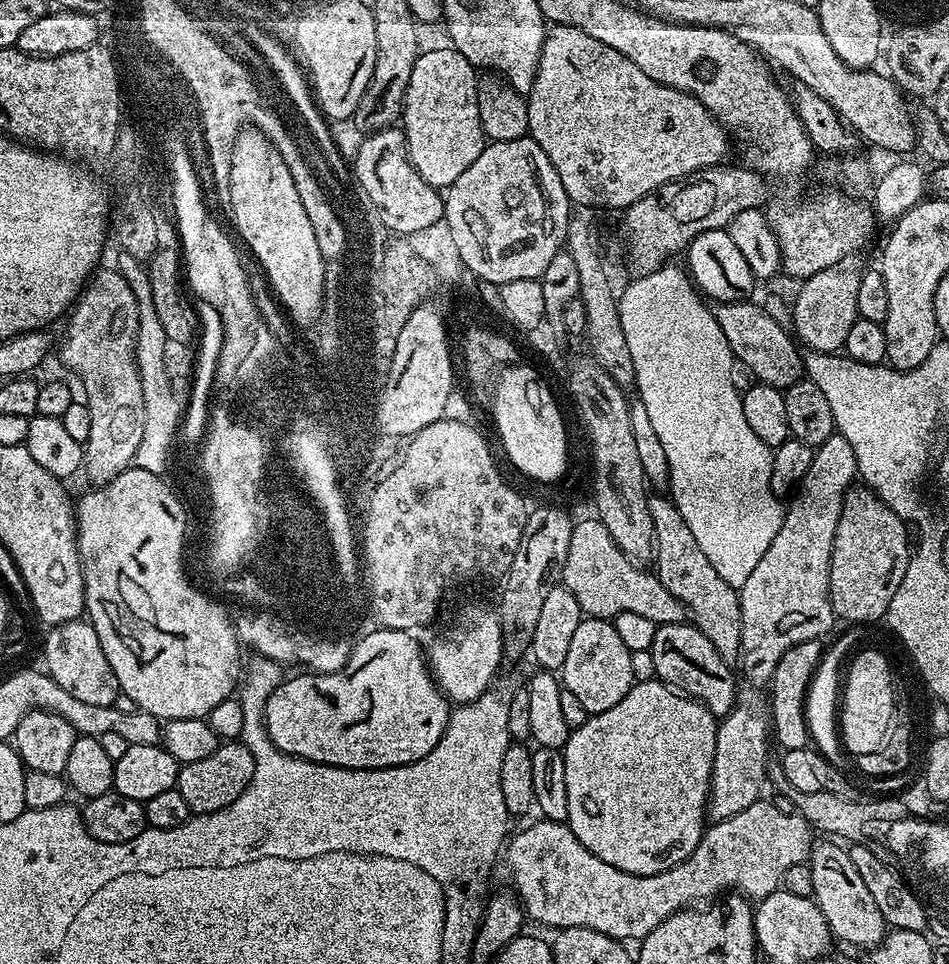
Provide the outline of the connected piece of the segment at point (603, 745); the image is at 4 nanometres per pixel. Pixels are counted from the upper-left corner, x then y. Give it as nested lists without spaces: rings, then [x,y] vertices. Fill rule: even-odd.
[[[653,678],[633,683],[622,702],[589,715],[585,724],[571,729],[562,751],[566,762],[566,823],[574,838],[602,862],[639,876],[662,874],[662,870],[690,858],[704,837],[717,723],[706,706]]]

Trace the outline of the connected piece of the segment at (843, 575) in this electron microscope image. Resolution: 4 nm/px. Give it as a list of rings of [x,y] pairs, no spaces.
[[[849,488],[842,502],[842,518],[838,518],[830,558],[830,598],[832,611],[839,619],[841,616],[852,624],[868,624],[887,617],[890,598],[894,598],[894,590],[906,578],[910,559],[908,532],[909,525],[871,488]]]

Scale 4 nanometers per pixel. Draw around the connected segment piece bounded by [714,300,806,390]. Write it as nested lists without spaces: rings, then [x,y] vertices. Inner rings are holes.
[[[735,300],[729,304],[717,303],[714,311],[718,326],[722,326],[722,334],[726,334],[726,342],[733,357],[739,363],[741,360],[756,375],[753,377],[759,383],[787,390],[805,375],[806,360],[800,357],[801,349],[790,335],[789,329],[785,325],[784,329],[766,309],[752,303],[748,300]]]

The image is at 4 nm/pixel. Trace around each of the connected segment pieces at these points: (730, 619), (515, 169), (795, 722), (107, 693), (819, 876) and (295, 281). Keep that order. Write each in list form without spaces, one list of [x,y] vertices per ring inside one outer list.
[[[649,495],[650,522],[652,523],[652,547],[654,549],[654,571],[656,577],[684,603],[688,609],[691,623],[697,630],[710,638],[710,646],[718,650],[718,654],[728,665],[732,666],[740,659],[742,646],[742,610],[740,609],[740,593],[729,586],[726,578],[710,566],[710,558],[702,554],[702,546],[694,539],[690,526],[686,526],[686,518],[678,514],[678,506],[667,495]]]
[[[525,135],[514,141],[485,143],[482,154],[478,154],[478,158],[474,158],[474,162],[470,162],[470,166],[466,166],[466,170],[462,170],[462,174],[458,174],[458,178],[446,189],[443,221],[450,228],[451,237],[454,238],[455,245],[458,246],[458,254],[461,255],[462,262],[465,263],[473,275],[485,285],[495,284],[499,286],[506,282],[516,282],[518,278],[540,280],[550,260],[565,247],[568,238],[569,211],[570,201],[566,190],[562,186],[562,178],[558,178],[558,170],[554,170],[550,158],[546,158],[546,150],[542,150],[542,146],[538,146],[538,142],[534,142],[531,136]]]
[[[806,640],[790,646],[782,658],[778,658],[778,666],[774,666],[770,693],[772,692],[772,712],[770,708],[770,732],[781,744],[784,752],[802,750],[809,747],[808,713],[808,688],[812,684],[812,676],[816,667],[826,651],[825,645],[820,640]]]
[[[87,619],[71,620],[65,624],[55,625],[52,632],[44,640],[44,664],[49,676],[66,694],[78,698],[94,706],[112,706],[114,698],[120,693],[120,683],[110,670],[110,662],[106,662],[106,654],[102,654],[102,642],[98,642],[98,634]]]
[[[813,843],[810,863],[814,874],[814,899],[826,918],[828,928],[837,941],[845,940],[848,944],[868,944],[867,946],[879,944],[886,935],[882,910],[878,910],[870,890],[866,890],[847,851],[843,847],[840,849],[839,843],[824,843],[828,844]]]
[[[259,135],[240,137],[235,164],[236,168],[232,168],[232,208],[236,208],[237,224],[260,253],[264,264],[268,264],[268,272],[272,272],[280,296],[292,304],[292,312],[296,312],[296,316],[312,316],[312,312],[316,312],[316,300],[320,300],[320,252],[316,252],[312,228],[308,228],[308,220],[304,220],[304,208],[300,208],[300,200],[296,200],[296,188],[292,188],[292,180],[288,180],[288,168],[284,168],[280,156],[269,144],[264,144]]]

